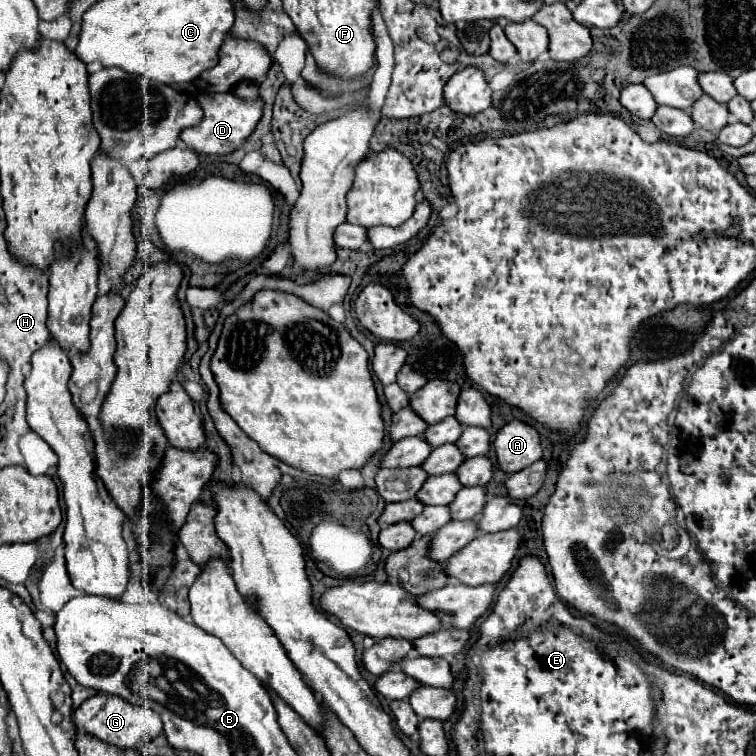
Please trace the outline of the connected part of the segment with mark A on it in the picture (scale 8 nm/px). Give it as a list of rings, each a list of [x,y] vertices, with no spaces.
[[[510,421],[494,437],[494,451],[498,469],[516,473],[542,457],[538,431],[522,421]]]

